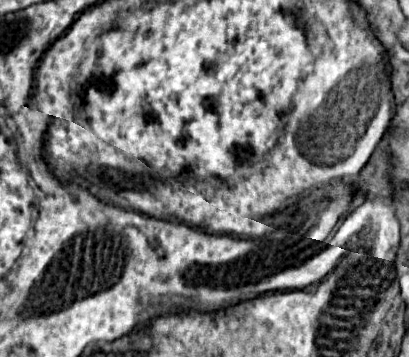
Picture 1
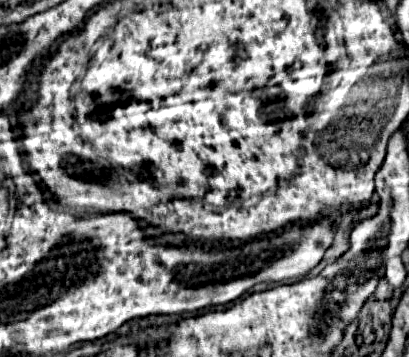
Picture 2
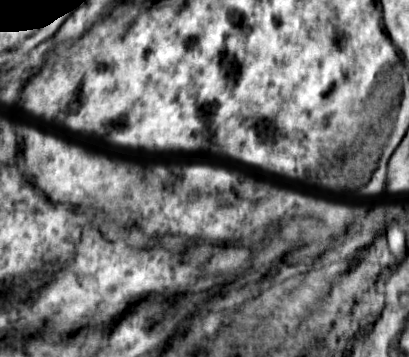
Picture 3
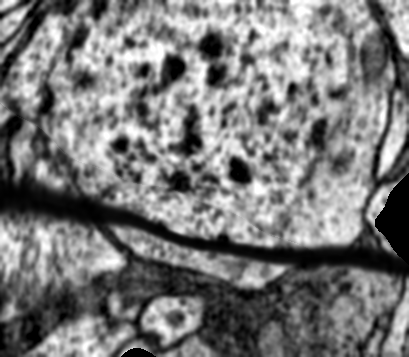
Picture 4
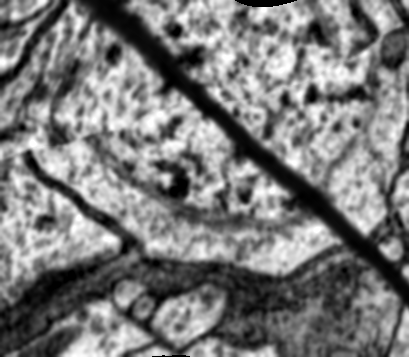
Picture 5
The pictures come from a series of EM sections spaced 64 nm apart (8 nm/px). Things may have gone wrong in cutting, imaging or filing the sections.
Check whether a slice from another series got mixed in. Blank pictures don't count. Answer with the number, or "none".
none

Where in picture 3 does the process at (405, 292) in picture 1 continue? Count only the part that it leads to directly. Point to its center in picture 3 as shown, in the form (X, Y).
(396, 237)

